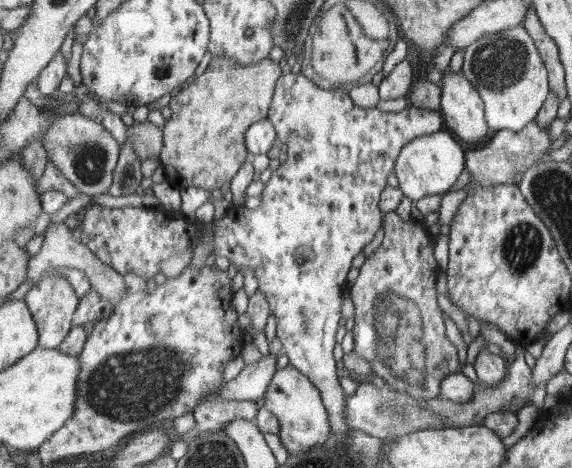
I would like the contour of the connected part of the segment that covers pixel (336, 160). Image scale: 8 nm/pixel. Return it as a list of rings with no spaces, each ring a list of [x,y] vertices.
[[[285,73],[276,83],[275,95],[272,99],[272,107],[269,109],[268,120],[276,128],[277,136],[280,140],[287,145],[287,159],[285,163],[281,164],[279,168],[273,171],[269,181],[264,185],[262,191],[261,205],[256,209],[251,209],[247,213],[237,213],[233,219],[231,217],[223,217],[219,221],[214,220],[211,223],[211,228],[214,227],[214,245],[212,240],[212,253],[215,257],[223,255],[227,257],[231,263],[231,269],[243,273],[243,268],[253,269],[258,281],[258,290],[266,295],[265,300],[269,304],[270,312],[276,318],[276,337],[283,345],[283,353],[288,356],[289,363],[296,367],[299,371],[303,372],[318,388],[320,388],[320,395],[323,397],[324,406],[327,408],[329,422],[331,424],[331,435],[340,443],[346,443],[350,437],[350,432],[353,431],[348,426],[348,416],[346,415],[345,403],[347,396],[339,384],[337,378],[337,343],[342,343],[341,336],[345,329],[345,291],[349,291],[349,271],[355,265],[355,260],[359,259],[365,247],[369,247],[369,243],[373,243],[373,239],[377,239],[377,235],[381,235],[381,231],[385,231],[385,211],[381,208],[381,194],[389,187],[389,175],[393,175],[395,169],[395,162],[400,157],[401,150],[409,142],[419,138],[420,136],[436,134],[439,130],[443,129],[443,117],[439,115],[437,110],[427,108],[413,109],[412,105],[403,107],[393,112],[386,112],[379,106],[375,108],[359,107],[353,103],[350,89],[342,87],[335,87],[329,83],[324,83],[322,80],[314,82],[309,80],[302,73],[293,75],[293,73]]]

